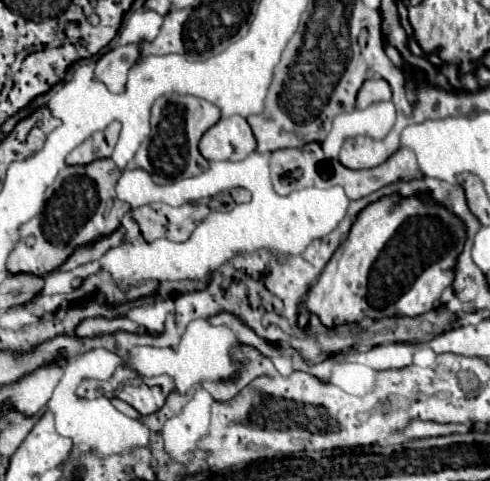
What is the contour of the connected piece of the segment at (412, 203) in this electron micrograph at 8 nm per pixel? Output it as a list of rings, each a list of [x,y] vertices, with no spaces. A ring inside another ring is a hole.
[[[386,196],[370,206],[366,206],[354,220],[346,240],[338,246],[326,268],[322,270],[318,282],[310,288],[306,296],[306,310],[320,318],[326,328],[336,324],[358,324],[366,318],[382,320],[392,316],[420,316],[430,312],[438,302],[444,288],[450,286],[450,266],[454,258],[464,248],[466,232],[462,222],[448,210],[432,202],[422,202],[418,198],[398,198]]]

